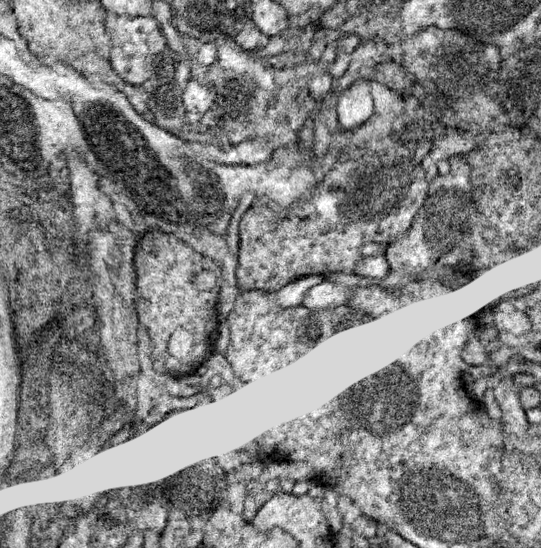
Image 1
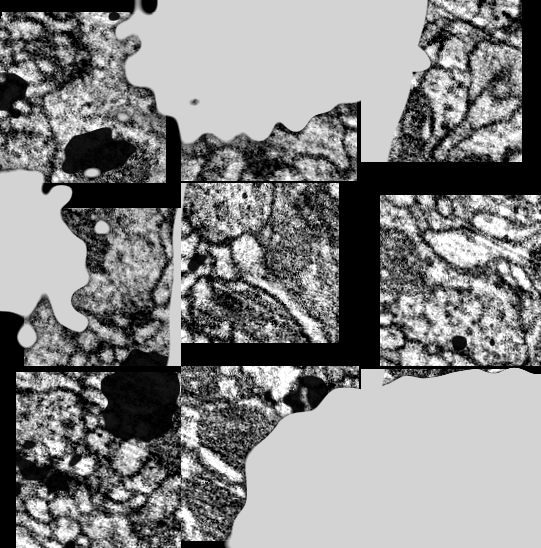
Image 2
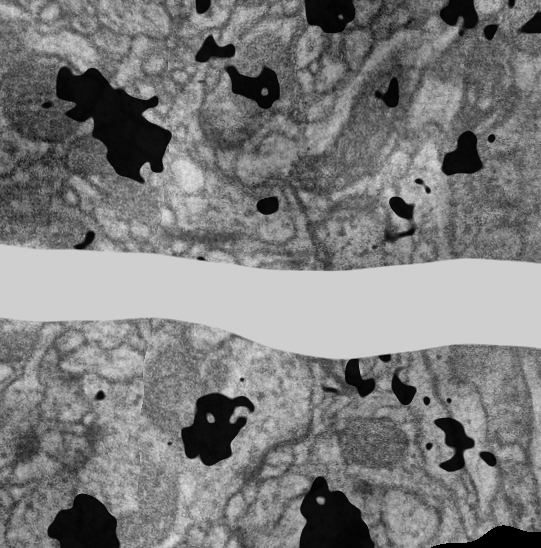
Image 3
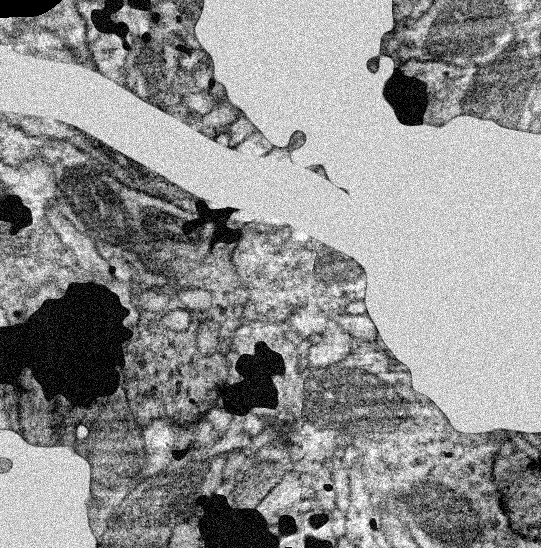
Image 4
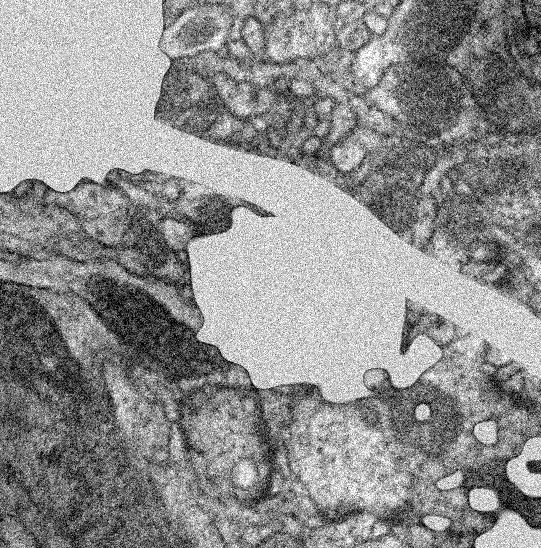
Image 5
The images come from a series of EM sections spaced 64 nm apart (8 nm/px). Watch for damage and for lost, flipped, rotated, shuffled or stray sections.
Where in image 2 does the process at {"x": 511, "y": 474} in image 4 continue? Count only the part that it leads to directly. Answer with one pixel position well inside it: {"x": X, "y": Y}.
{"x": 37, "y": 123}

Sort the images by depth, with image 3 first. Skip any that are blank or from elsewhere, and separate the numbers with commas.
3, 5, 1, 2, 4

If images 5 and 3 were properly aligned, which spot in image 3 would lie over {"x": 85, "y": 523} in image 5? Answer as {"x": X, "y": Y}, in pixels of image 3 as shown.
{"x": 502, "y": 219}

